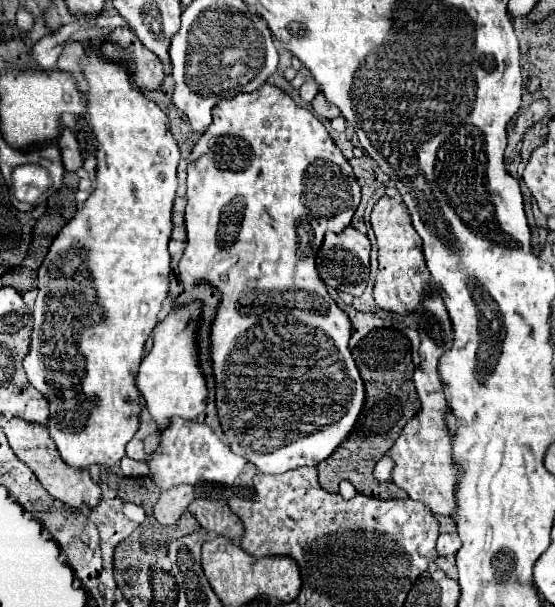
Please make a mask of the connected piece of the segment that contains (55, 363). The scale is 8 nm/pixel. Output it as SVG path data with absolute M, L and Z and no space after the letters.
M95 39L91 41L91 51L85 53L81 65L83 65L83 75L89 81L89 117L91 117L91 125L93 125L93 133L99 141L99 151L97 151L97 189L89 195L89 199L85 201L83 209L77 211L77 215L59 231L59 235L55 237L41 269L39 269L39 277L37 277L37 299L35 299L35 307L33 307L33 333L31 333L31 345L29 345L29 353L23 361L23 369L27 373L29 383L41 391L45 395L45 399L49 401L49 423L47 423L47 431L51 435L51 439L57 445L57 451L61 455L61 459L73 467L73 469L89 469L91 465L115 465L121 461L121 457L125 455L125 445L131 441L131 437L135 435L135 431L139 429L139 391L135 387L135 375L139 369L139 363L143 359L143 347L145 341L149 337L149 333L153 331L153 327L157 325L157 315L161 311L163 301L167 299L169 293L169 275L171 275L171 257L167 251L167 243L169 243L169 235L171 235L171 207L173 207L173 199L175 199L175 191L177 191L177 163L181 159L181 149L175 141L175 137L171 135L169 129L169 119L167 115L153 103L149 101L139 89L135 89L133 81L129 79L129 71L125 71L125 67L121 67L119 63L107 61L101 57L99 53L99 45L103 39Z

